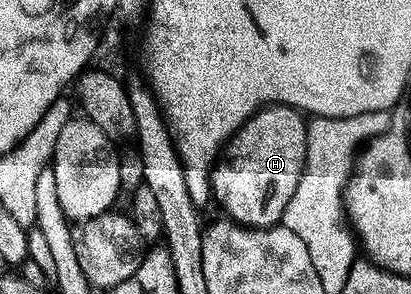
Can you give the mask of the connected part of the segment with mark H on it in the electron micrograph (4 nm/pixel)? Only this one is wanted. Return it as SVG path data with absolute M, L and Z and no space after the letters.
M286 104L265 106L256 112L243 131L235 132L212 169L212 195L224 207L227 219L246 228L270 228L284 218L286 202L304 173L308 125L305 117Z

